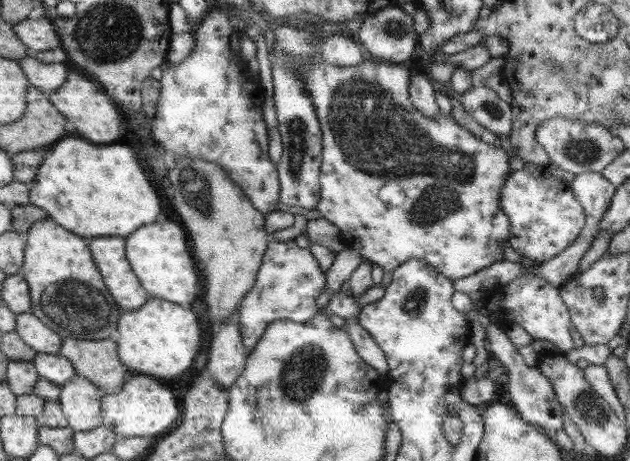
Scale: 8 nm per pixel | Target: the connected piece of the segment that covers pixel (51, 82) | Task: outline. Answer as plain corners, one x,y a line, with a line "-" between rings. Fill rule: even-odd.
31,53
18,61
29,83
43,93
57,91
66,82
69,71
64,62
44,64

